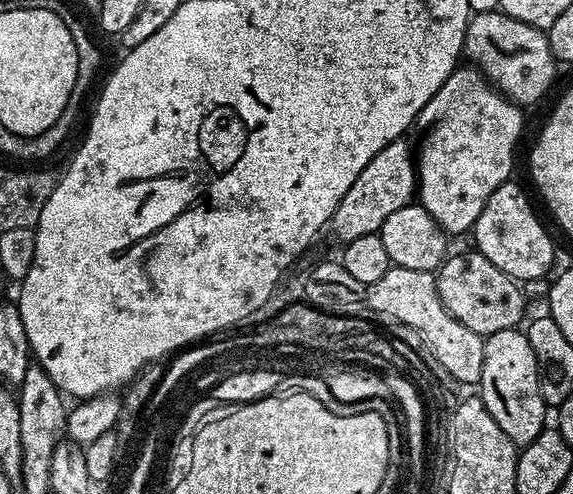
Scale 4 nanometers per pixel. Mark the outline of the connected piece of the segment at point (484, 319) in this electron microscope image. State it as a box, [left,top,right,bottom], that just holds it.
[436,250,526,337]

